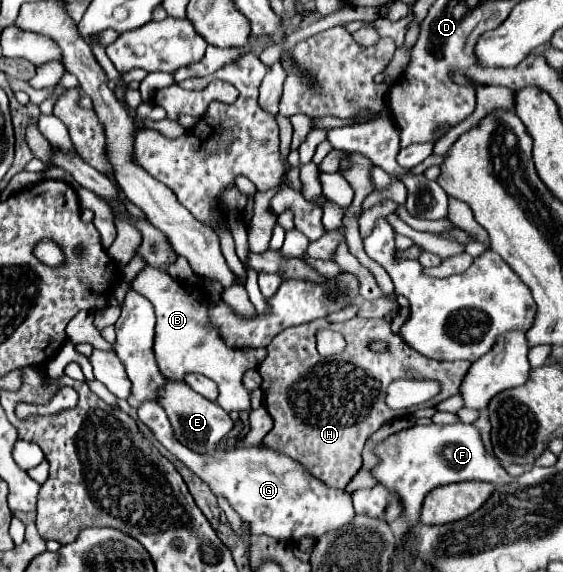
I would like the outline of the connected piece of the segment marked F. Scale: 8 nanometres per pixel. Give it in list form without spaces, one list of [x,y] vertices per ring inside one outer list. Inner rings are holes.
[[[462,422],[448,426],[414,426],[410,430],[402,430],[402,434],[392,434],[380,446],[376,446],[376,454],[380,458],[380,466],[372,472],[382,486],[402,498],[408,530],[420,522],[420,506],[432,488],[462,480],[482,480],[494,486],[504,486],[516,480],[506,472],[504,466],[500,466],[496,456],[486,452],[478,428]]]

